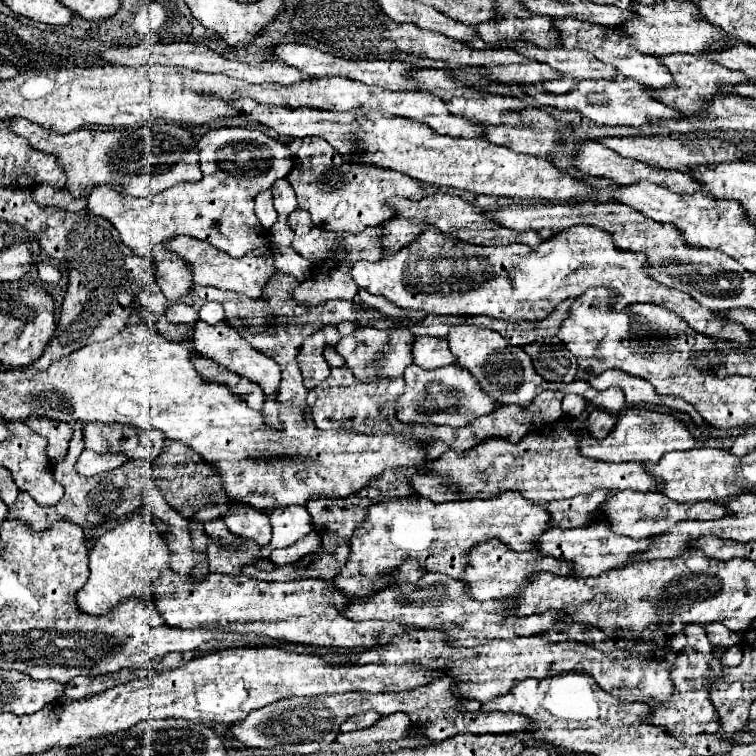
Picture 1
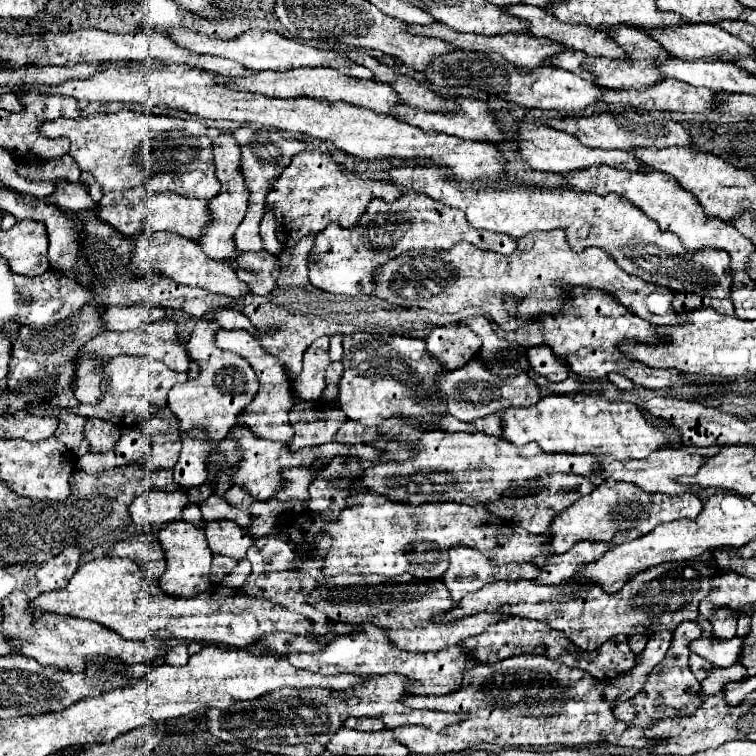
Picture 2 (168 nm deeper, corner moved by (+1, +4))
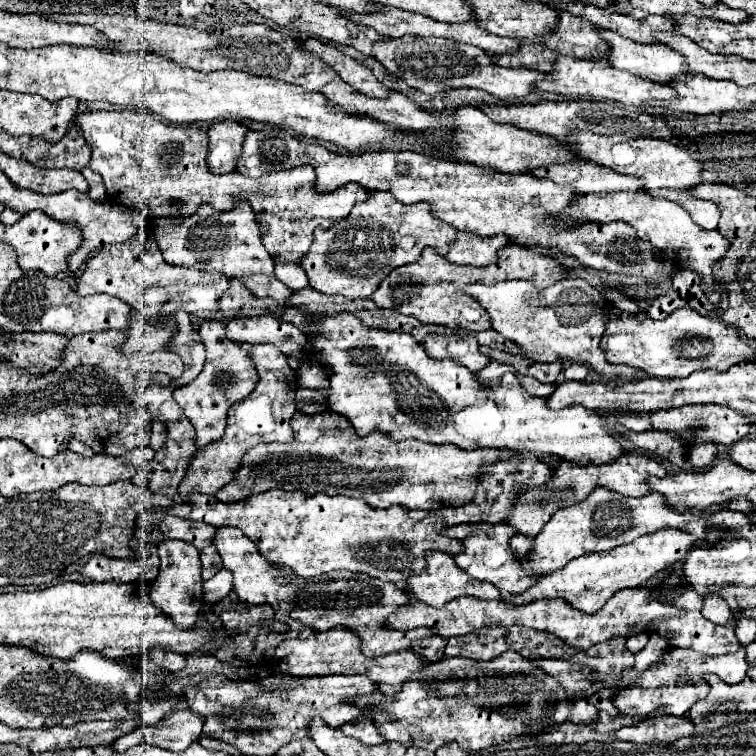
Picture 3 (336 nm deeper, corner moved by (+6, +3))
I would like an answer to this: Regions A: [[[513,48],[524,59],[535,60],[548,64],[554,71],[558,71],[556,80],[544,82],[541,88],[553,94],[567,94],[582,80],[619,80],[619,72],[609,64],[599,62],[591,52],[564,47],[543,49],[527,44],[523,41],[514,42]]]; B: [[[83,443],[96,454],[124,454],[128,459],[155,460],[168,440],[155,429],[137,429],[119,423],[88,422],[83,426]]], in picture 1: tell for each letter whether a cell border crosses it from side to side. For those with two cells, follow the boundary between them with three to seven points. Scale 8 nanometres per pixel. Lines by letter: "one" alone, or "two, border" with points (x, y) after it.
A: one
B: one

